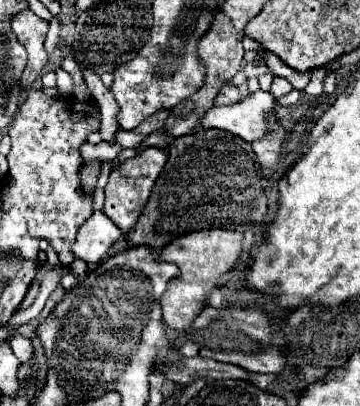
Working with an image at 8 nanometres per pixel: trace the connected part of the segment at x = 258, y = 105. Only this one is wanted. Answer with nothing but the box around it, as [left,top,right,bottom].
[201,91,277,143]

